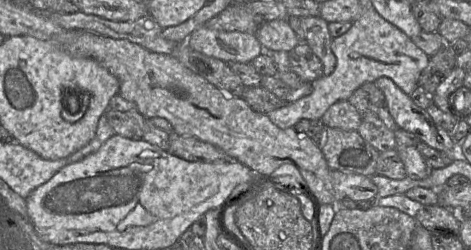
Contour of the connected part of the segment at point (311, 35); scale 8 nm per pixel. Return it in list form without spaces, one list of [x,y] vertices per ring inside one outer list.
[[[320,16],[302,17],[305,42],[323,64],[323,75],[329,75],[335,68],[336,57],[331,50],[332,36],[328,22]]]

